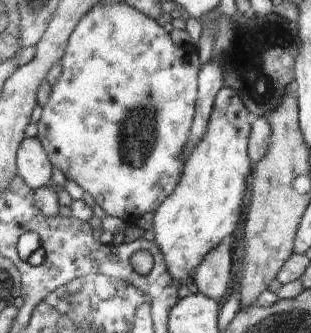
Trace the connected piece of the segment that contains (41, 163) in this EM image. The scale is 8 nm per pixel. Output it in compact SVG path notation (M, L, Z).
M25 138L16 155L16 174L21 176L34 192L47 188L51 178L51 164L44 146L37 138Z

